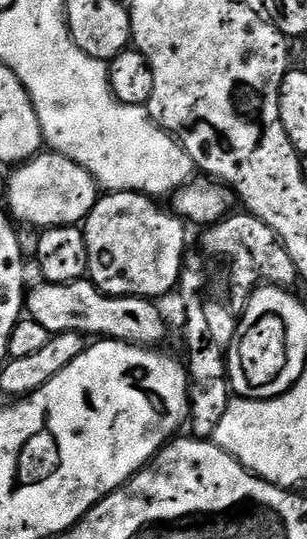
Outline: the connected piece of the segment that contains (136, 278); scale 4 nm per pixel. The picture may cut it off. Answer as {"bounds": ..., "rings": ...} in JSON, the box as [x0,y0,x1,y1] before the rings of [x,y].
{"bounds":[81,191,189,301],"rings":[[[140,191],[100,194],[81,224],[89,253],[87,275],[98,291],[117,297],[137,295],[141,299],[159,301],[162,295],[178,288],[188,254],[189,227],[170,206],[162,207],[159,203],[162,202]]]}

